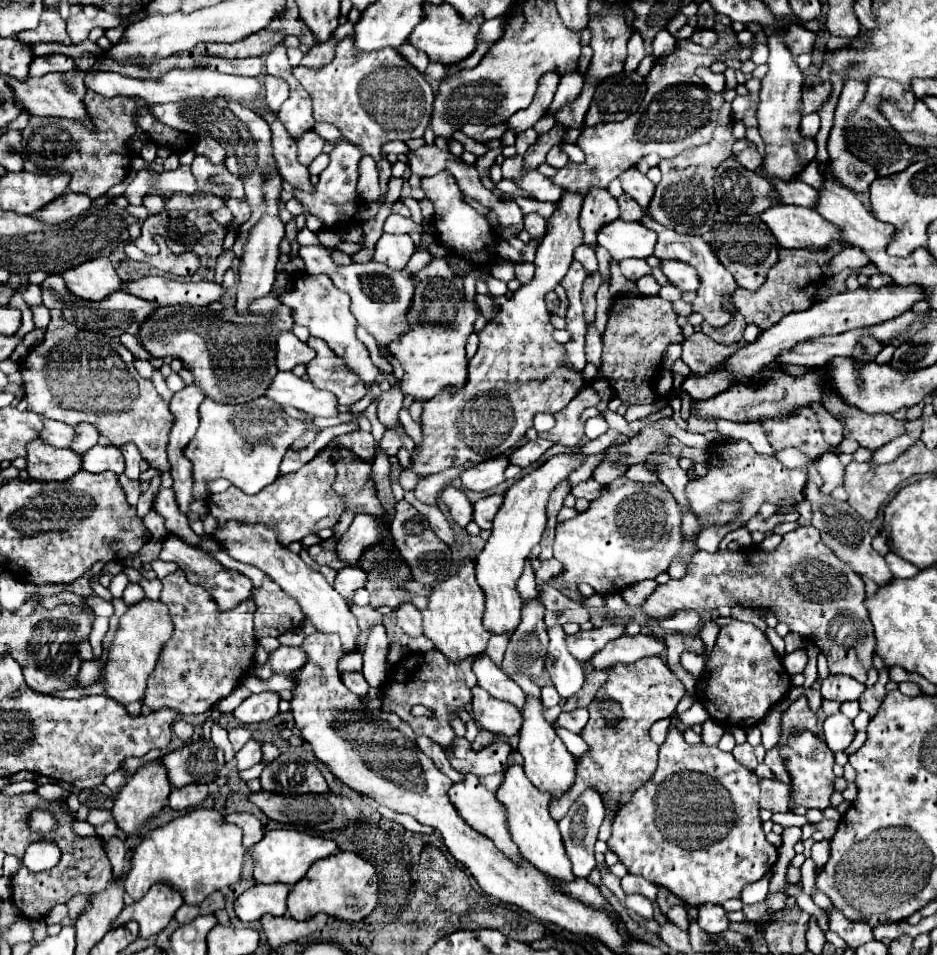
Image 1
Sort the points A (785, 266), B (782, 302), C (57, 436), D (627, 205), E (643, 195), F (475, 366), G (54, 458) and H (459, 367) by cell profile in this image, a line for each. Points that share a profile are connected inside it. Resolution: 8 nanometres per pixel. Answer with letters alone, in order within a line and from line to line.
A B
C
D
E
F
G
H

